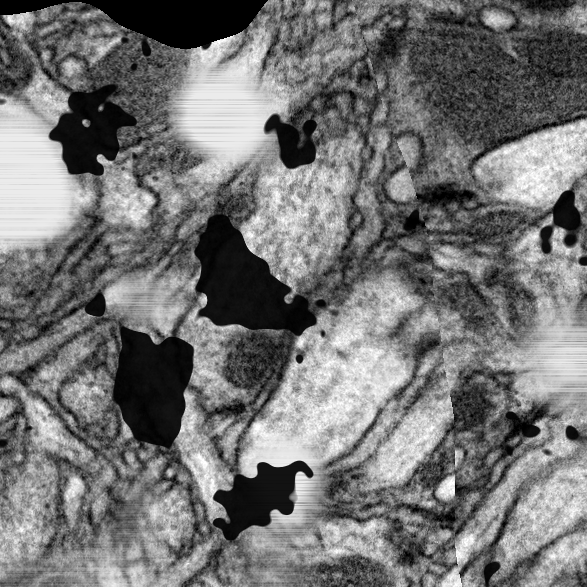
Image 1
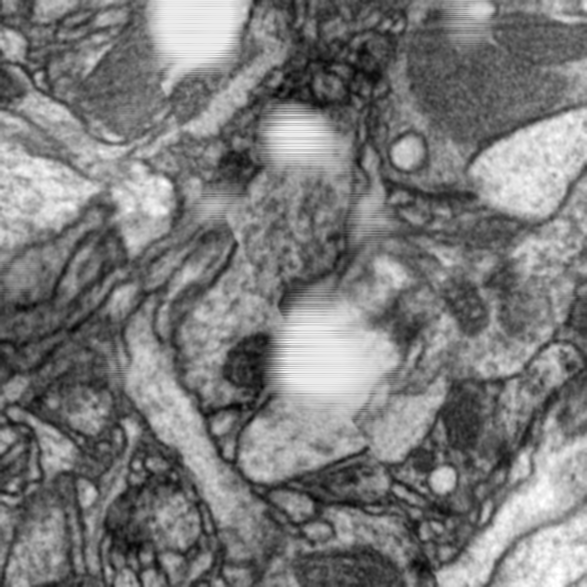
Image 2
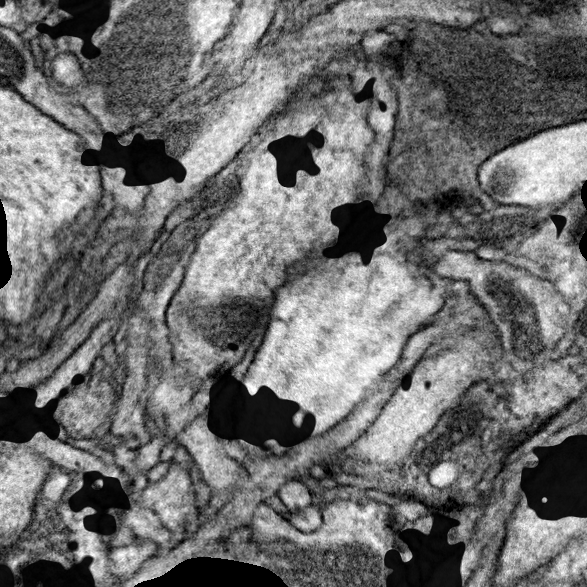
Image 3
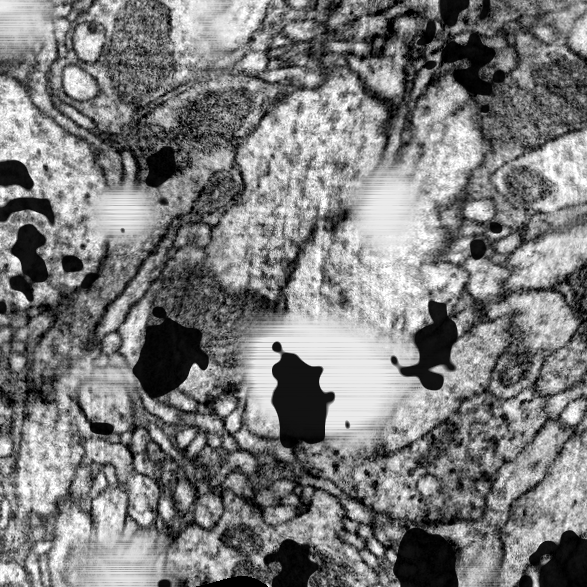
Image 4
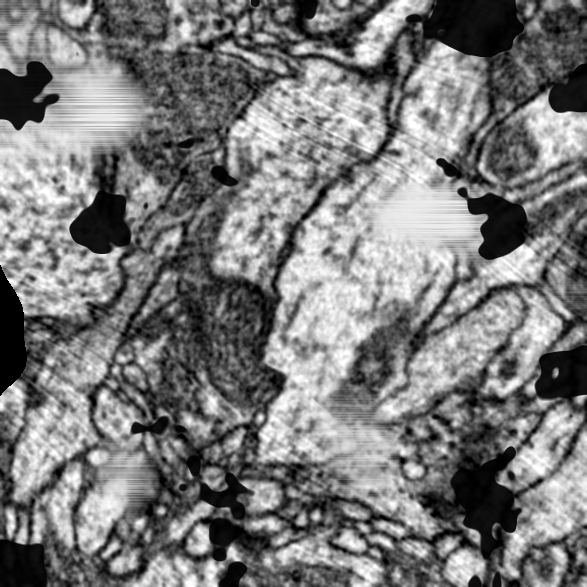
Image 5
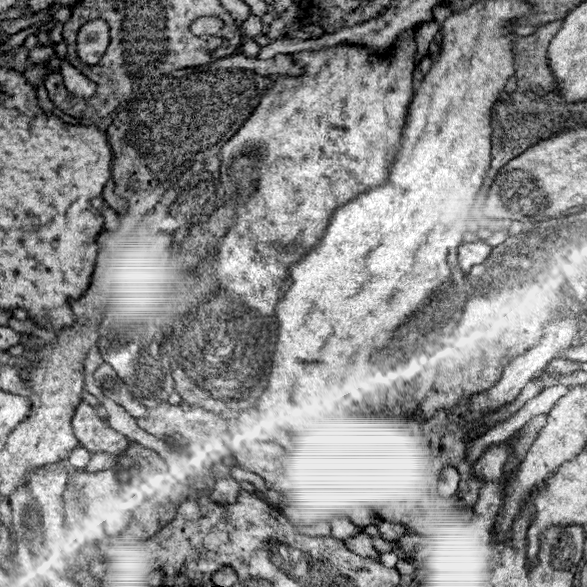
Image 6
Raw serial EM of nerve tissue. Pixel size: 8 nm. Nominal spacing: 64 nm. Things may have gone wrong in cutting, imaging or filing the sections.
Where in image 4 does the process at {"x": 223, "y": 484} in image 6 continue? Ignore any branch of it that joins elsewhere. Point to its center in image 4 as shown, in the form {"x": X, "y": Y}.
{"x": 208, "y": 507}

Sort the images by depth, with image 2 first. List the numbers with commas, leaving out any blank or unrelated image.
2, 1, 3, 4, 5, 6

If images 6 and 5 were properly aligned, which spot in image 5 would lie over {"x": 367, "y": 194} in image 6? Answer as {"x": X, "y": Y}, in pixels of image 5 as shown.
{"x": 357, "y": 163}

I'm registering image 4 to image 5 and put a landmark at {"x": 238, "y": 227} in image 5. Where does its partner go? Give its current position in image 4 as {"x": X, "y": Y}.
{"x": 251, "y": 241}

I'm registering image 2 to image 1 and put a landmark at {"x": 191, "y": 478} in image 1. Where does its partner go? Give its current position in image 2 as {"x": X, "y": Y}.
{"x": 194, "y": 480}

